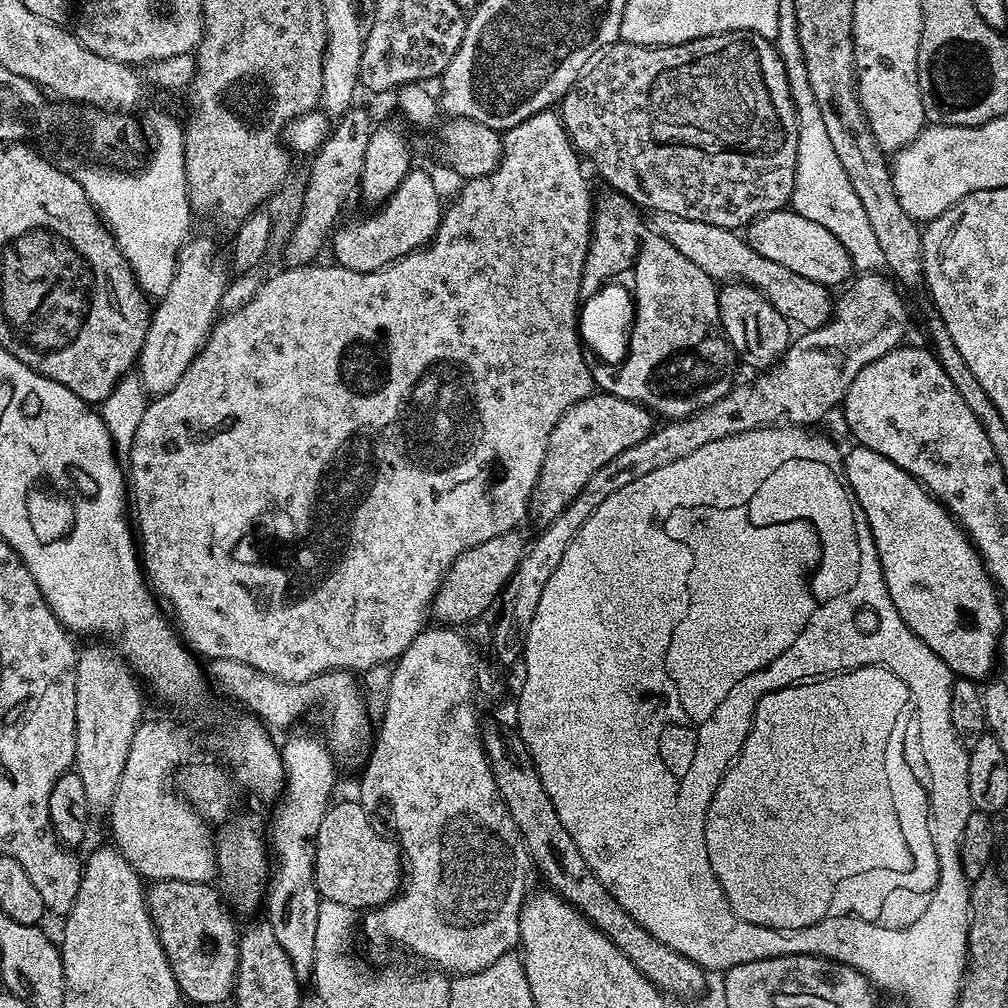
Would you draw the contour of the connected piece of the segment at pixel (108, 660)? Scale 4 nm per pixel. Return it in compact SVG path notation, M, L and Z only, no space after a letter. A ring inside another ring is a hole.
M96 642L93 648L79 649L76 658L76 685L74 686L74 718L76 719L76 762L74 771L82 778L89 809L93 813L107 813L114 802L130 742L145 715L140 701L138 677L128 667L127 660L115 647L103 648Z

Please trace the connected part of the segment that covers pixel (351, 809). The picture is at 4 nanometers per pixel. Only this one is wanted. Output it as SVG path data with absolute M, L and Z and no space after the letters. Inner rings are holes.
M337 800L318 829L317 890L321 897L355 910L379 908L393 900L402 887L402 853L395 839L387 840L372 825L369 809L360 800Z

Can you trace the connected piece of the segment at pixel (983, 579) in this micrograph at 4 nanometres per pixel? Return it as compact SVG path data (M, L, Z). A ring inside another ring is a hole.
M856 446L853 449L852 453L847 453L844 456L843 477L848 487L852 489L853 496L858 498L858 506L862 506L868 524L872 527L872 537L874 538L874 546L880 559L880 565L884 571L884 581L890 590L890 598L894 602L898 614L902 614L906 626L910 626L910 630L914 630L914 634L918 634L918 638L922 638L922 642L926 642L926 646L930 646L930 650L934 650L934 654L938 654L938 658L942 658L942 662L946 662L946 666L950 666L953 674L965 680L987 681L993 675L993 673L991 674L992 667L995 669L998 664L1000 636L1006 623L1006 617L1004 617L1003 610L1000 609L999 598L1001 599L1001 597L998 595L998 589L992 583L992 579L988 577L988 571L984 569L984 563L980 553L976 551L976 545L968 539L968 535L964 533L960 523L956 521L956 517L919 480L914 479L906 470L902 470L902 466L894 466L894 462L890 462L890 458L886 458L869 448Z

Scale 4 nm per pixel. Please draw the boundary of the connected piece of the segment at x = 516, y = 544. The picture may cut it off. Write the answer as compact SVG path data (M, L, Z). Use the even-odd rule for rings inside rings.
M523 531L507 532L505 536L490 538L490 542L482 542L470 550L466 550L448 567L444 581L436 591L432 600L430 616L440 626L461 626L476 620L498 597L526 551L526 539Z

